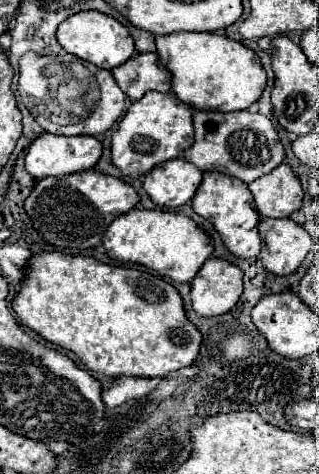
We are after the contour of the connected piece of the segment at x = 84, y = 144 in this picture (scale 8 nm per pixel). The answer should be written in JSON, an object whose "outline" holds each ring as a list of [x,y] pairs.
{"outline":[[[43,133],[33,141],[33,145],[27,149],[25,155],[25,167],[35,179],[43,177],[61,177],[67,173],[77,173],[95,167],[95,163],[101,157],[101,141],[89,135],[77,135],[77,137],[63,137],[63,135],[53,135],[53,133]]]}

